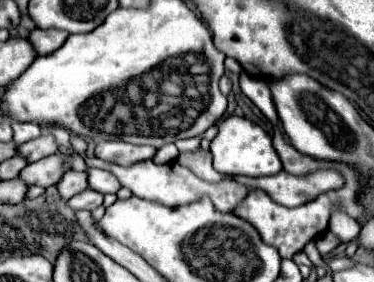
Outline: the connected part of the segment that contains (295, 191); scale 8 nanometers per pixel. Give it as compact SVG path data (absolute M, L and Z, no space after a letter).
M286 171L268 177L236 177L240 185L250 189L262 189L270 195L270 199L284 207L298 207L310 199L316 199L322 191L330 191L334 187L342 187L344 179L338 171L316 171L312 175L294 177Z

